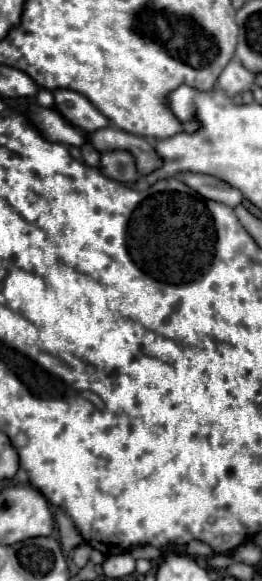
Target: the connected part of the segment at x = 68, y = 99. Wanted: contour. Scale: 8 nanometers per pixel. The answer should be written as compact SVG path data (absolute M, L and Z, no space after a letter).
M55 90L53 96L57 112L61 112L73 126L85 132L95 132L109 126L109 120L83 94L75 90Z

